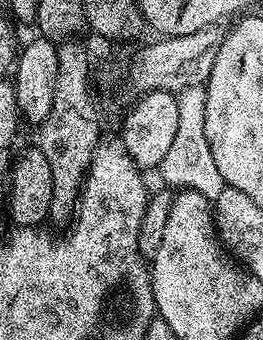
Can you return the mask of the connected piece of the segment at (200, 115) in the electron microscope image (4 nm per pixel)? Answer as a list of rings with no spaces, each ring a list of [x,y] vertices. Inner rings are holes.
[[[202,86],[186,88],[177,93],[177,97],[180,106],[180,119],[178,119],[176,135],[164,162],[158,164],[157,175],[162,175],[162,180],[166,183],[163,185],[169,186],[171,189],[185,190],[192,188],[198,194],[204,194],[204,198],[213,202],[216,198],[220,198],[220,190],[224,190],[227,186],[220,170],[216,170],[216,161],[212,158],[208,138],[204,135],[206,89]]]

